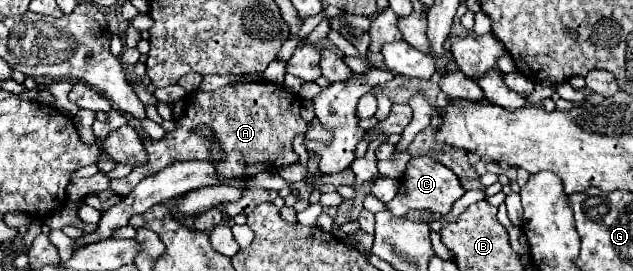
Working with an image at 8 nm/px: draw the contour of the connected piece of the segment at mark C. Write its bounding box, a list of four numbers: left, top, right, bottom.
[388,156,464,216]

